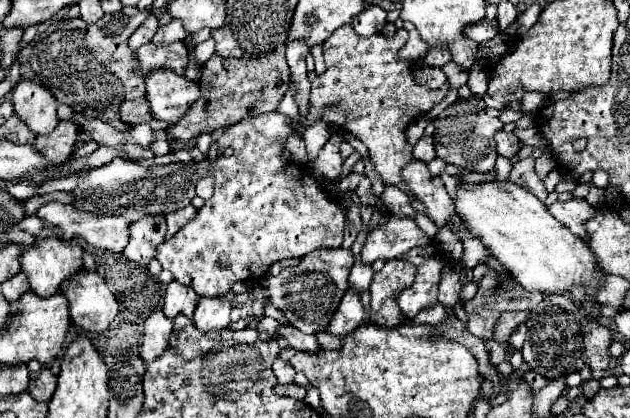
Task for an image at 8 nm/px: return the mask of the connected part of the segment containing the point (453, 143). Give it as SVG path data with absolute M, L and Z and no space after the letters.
M486 112L476 114L464 114L460 118L438 118L434 120L434 142L436 142L436 154L450 164L472 168L474 172L490 172L494 168L494 162L498 158L494 134L502 128L500 118L492 118Z

